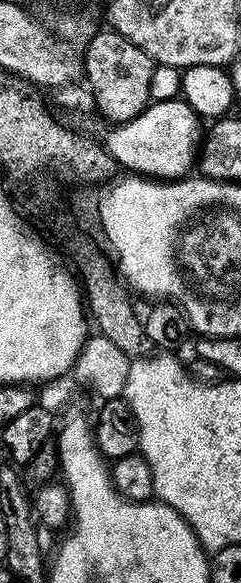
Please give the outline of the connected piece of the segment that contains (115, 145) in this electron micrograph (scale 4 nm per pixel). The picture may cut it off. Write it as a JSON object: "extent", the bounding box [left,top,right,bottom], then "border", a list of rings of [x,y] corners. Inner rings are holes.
{"extent":[104,97,202,180],"border":[[[164,97],[151,102],[134,120],[121,122],[110,130],[104,146],[113,160],[127,172],[153,180],[181,180],[191,172],[202,135],[201,120],[180,97]]]}

